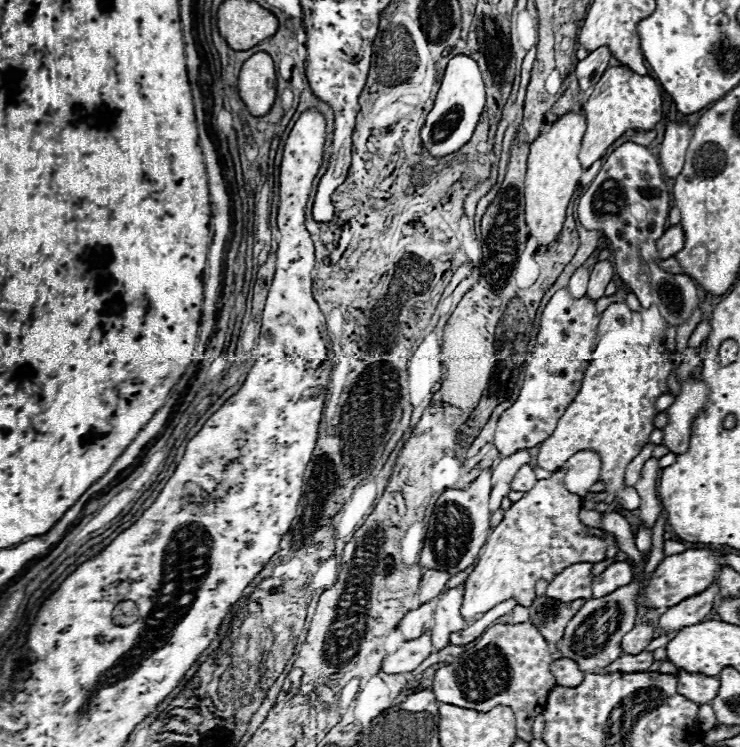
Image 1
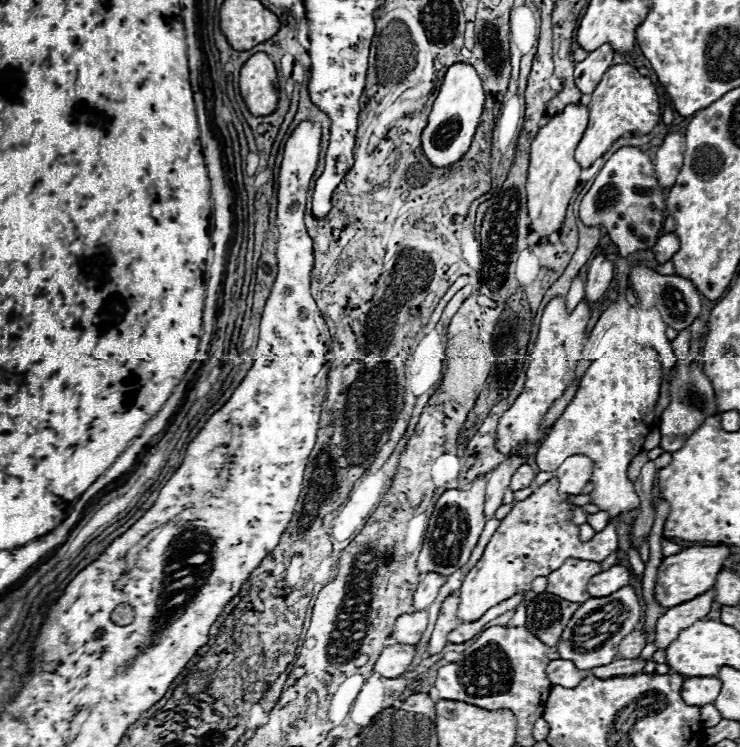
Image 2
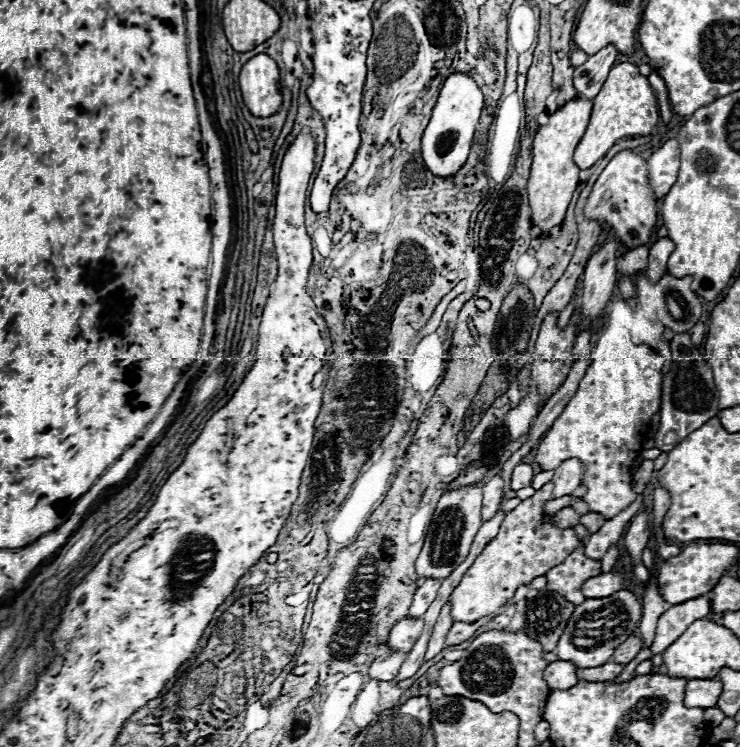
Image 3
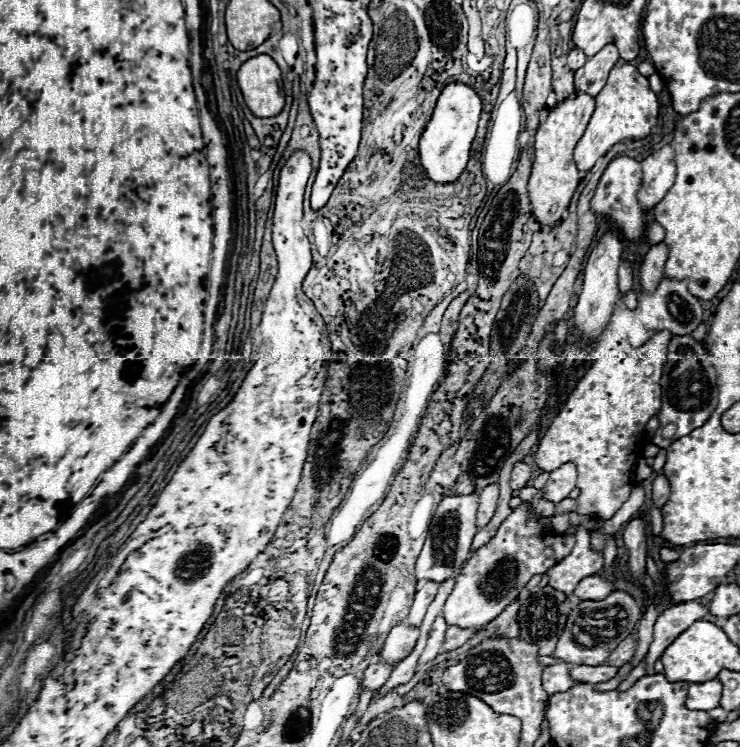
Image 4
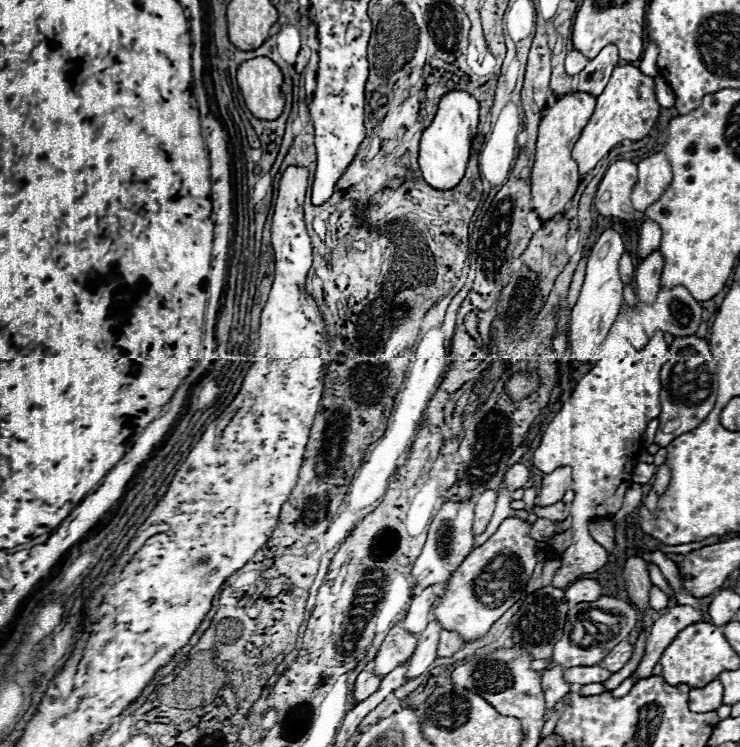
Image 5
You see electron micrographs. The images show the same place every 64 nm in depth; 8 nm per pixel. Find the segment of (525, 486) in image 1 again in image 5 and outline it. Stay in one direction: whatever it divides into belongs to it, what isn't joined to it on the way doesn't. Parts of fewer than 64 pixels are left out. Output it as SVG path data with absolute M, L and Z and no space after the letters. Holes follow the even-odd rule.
M514 464L514 466L508 468L508 472L506 472L506 476L504 476L504 484L506 484L506 488L508 488L510 492L514 492L514 490L522 488L528 478L530 478L528 468L526 468L524 464Z

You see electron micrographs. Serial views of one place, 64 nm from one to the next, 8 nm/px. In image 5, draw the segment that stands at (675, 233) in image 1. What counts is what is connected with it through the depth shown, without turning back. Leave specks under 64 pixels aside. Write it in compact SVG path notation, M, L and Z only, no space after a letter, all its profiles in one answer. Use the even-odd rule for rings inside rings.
M652 252L646 260L640 262L636 270L636 296L642 304L652 304L660 290L660 274L664 260L660 252Z

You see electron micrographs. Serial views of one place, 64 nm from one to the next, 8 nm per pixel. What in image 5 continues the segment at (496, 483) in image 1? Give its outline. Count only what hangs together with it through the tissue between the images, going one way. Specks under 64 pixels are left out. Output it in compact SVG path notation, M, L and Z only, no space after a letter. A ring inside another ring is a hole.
M486 490L484 494L480 494L478 502L476 502L476 516L474 516L474 534L482 534L492 518L494 512L494 504L496 504L496 492L494 490Z

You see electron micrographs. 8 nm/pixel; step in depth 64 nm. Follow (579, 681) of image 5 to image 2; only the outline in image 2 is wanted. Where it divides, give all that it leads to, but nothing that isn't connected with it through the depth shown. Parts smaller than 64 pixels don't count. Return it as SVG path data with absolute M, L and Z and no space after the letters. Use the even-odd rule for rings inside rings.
M614 660L610 662L608 666L598 666L598 668L592 668L592 670L584 670L580 672L582 676L596 676L596 678L614 678L614 676L620 676L620 674L638 674L642 668L644 668L646 660Z

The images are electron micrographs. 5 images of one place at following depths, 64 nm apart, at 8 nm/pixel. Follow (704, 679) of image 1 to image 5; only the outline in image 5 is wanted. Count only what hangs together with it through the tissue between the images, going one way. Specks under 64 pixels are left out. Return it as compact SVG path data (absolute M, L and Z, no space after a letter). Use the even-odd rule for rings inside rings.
M712 680L704 688L690 690L690 710L692 712L712 712L724 704L722 698L724 698L722 684L718 680Z

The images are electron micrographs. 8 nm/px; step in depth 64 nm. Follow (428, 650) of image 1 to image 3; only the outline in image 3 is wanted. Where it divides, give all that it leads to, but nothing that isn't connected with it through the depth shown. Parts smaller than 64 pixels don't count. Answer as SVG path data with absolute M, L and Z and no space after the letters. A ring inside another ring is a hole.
M386 650L380 658L376 658L372 662L372 666L368 670L368 678L378 680L378 682L390 682L398 674L404 658L406 658L406 654L394 654L394 652Z

